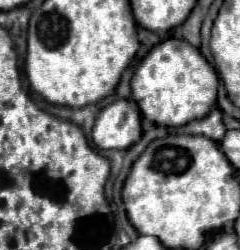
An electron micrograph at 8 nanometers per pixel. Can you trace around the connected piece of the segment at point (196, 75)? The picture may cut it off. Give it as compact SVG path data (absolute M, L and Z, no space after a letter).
M176 38L164 40L158 46L154 46L132 76L132 100L138 104L142 116L158 126L184 126L192 120L204 118L216 106L216 88L218 88L218 76L206 62L206 58L186 40Z

